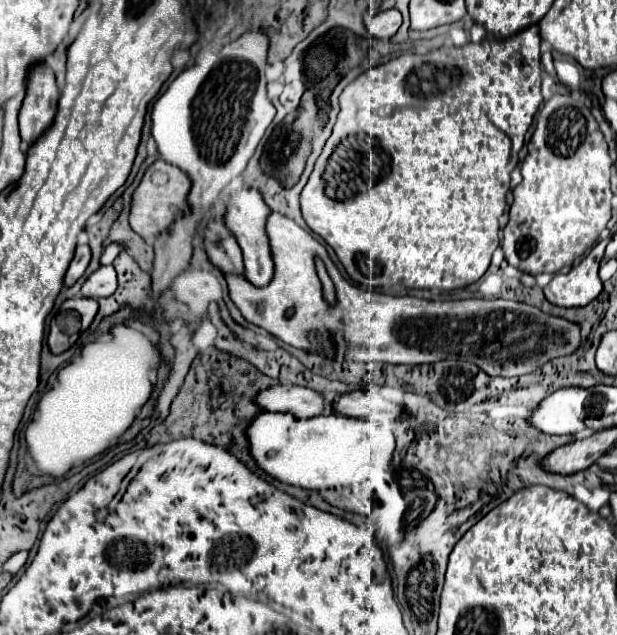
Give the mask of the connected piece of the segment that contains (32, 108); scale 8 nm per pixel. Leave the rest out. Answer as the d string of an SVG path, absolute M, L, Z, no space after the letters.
M38 65L28 75L28 91L20 109L20 137L32 145L52 125L58 103L58 85L46 65Z

